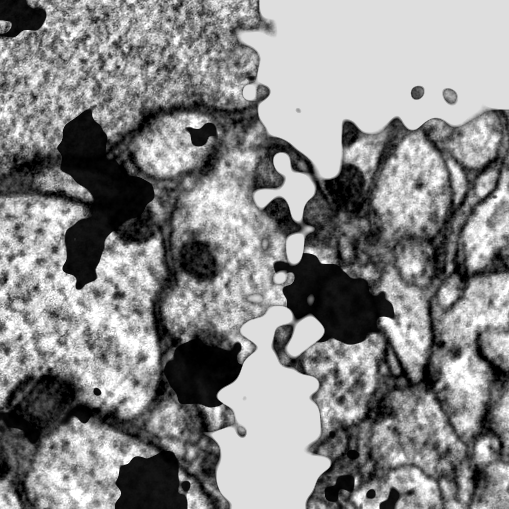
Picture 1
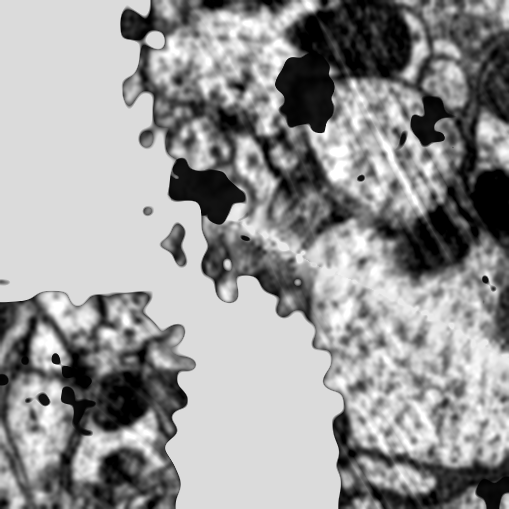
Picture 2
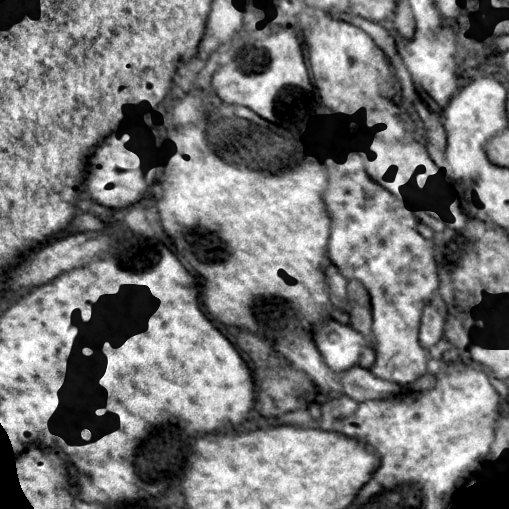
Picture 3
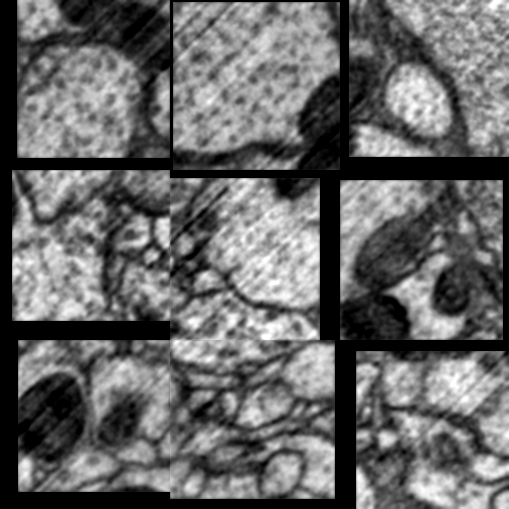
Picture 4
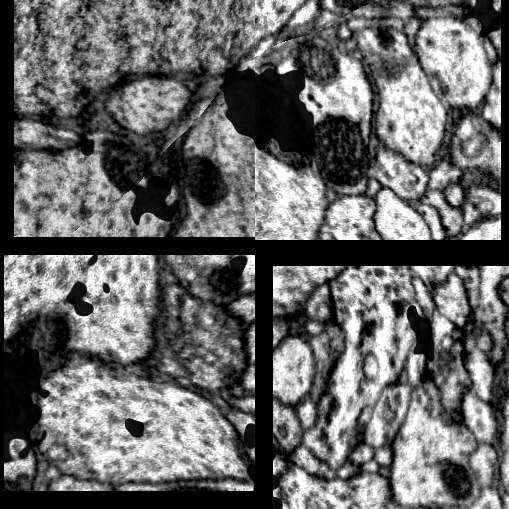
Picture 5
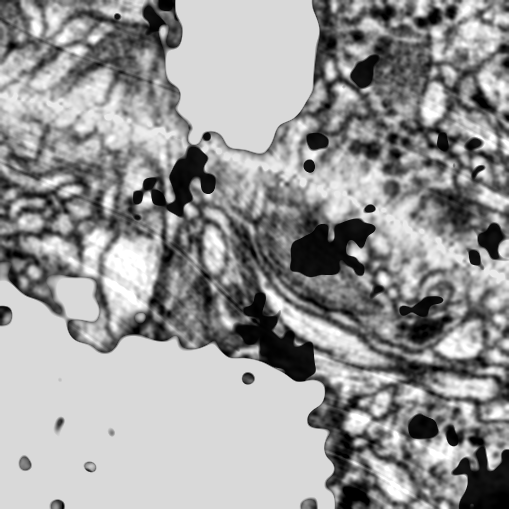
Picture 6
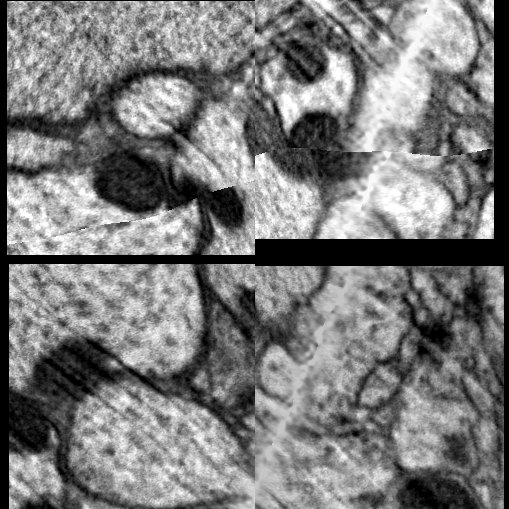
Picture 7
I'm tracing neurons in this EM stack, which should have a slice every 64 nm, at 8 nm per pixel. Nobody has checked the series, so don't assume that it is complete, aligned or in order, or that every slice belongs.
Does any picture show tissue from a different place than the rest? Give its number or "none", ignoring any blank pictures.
6

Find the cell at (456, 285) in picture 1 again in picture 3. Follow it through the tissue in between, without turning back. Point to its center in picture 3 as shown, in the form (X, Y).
(436, 145)

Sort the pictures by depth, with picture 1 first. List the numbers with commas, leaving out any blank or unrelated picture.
1, 3, 2, 7, 5, 4

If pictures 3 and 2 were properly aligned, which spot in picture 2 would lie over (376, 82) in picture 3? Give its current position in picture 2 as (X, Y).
(26, 376)

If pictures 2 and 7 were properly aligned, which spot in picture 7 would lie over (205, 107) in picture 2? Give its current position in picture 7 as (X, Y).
(333, 436)

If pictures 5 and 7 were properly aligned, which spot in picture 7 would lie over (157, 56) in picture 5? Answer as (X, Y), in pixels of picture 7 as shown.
(159, 48)

